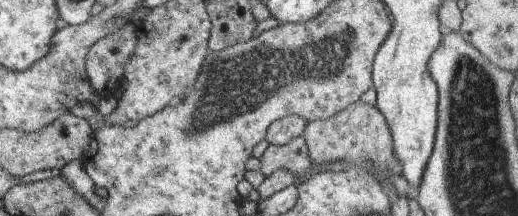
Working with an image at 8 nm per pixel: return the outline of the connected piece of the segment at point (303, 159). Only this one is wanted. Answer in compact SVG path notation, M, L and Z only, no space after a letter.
M304 137L293 138L284 146L268 145L266 151L259 158L262 176L270 176L274 172L286 170L299 180L312 170L312 162Z

